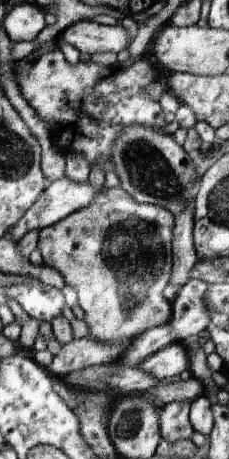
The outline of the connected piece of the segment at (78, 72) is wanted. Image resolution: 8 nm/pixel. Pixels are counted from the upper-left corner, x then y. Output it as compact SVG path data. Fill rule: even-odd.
M59 47L40 57L32 52L26 59L17 78L22 97L38 113L40 120L48 123L53 144L60 153L80 153L91 166L96 163L108 173L114 171L114 141L128 125L148 127L164 134L164 113L160 103L144 93L144 87L158 79L158 71L152 71L148 61L136 59L126 69L121 69L118 63L100 67L92 60L79 60L76 65L70 65Z

